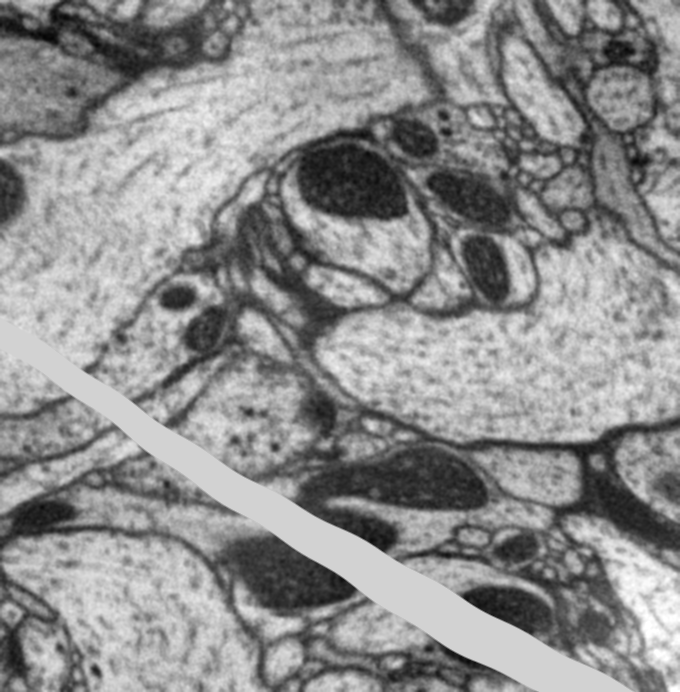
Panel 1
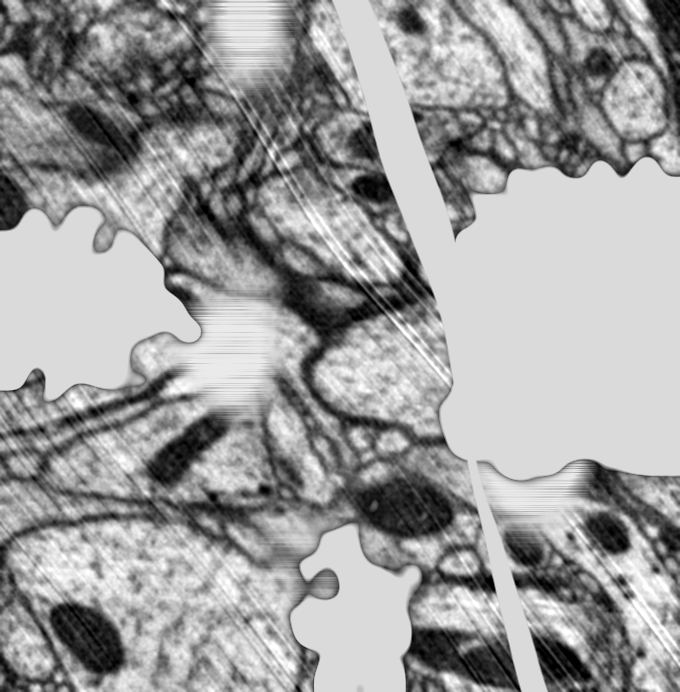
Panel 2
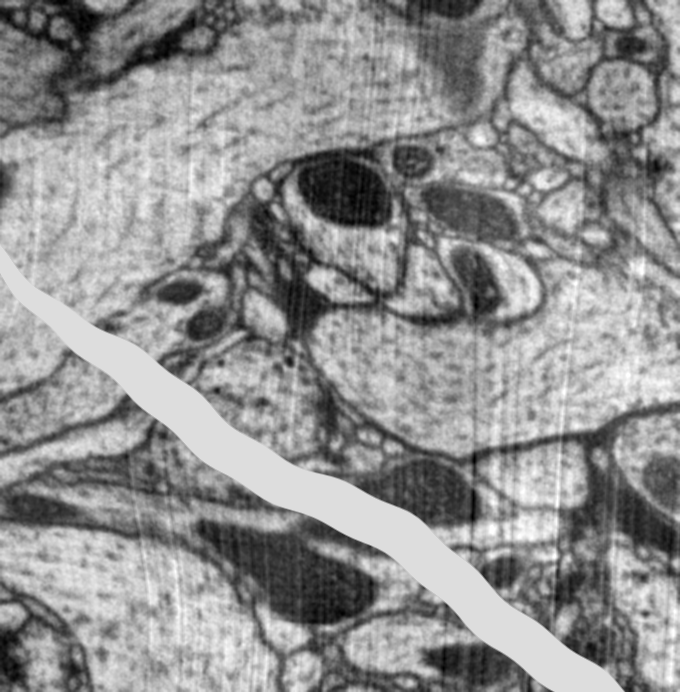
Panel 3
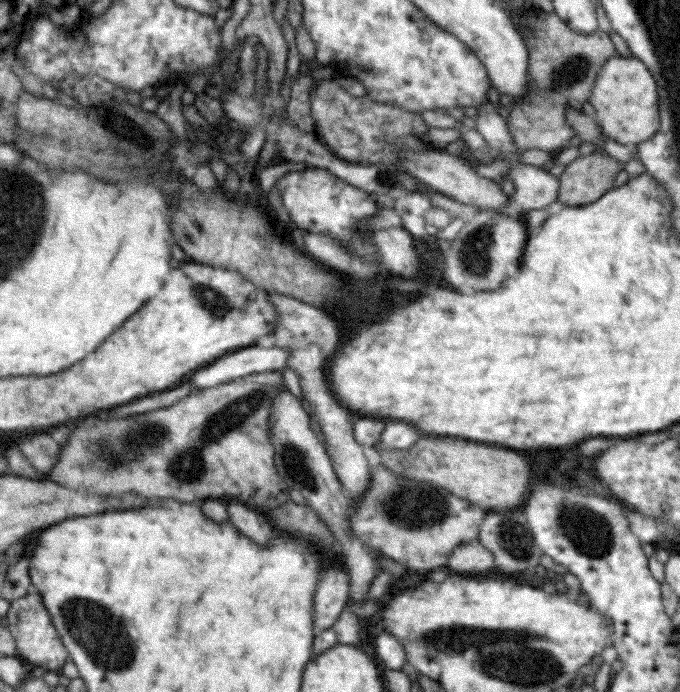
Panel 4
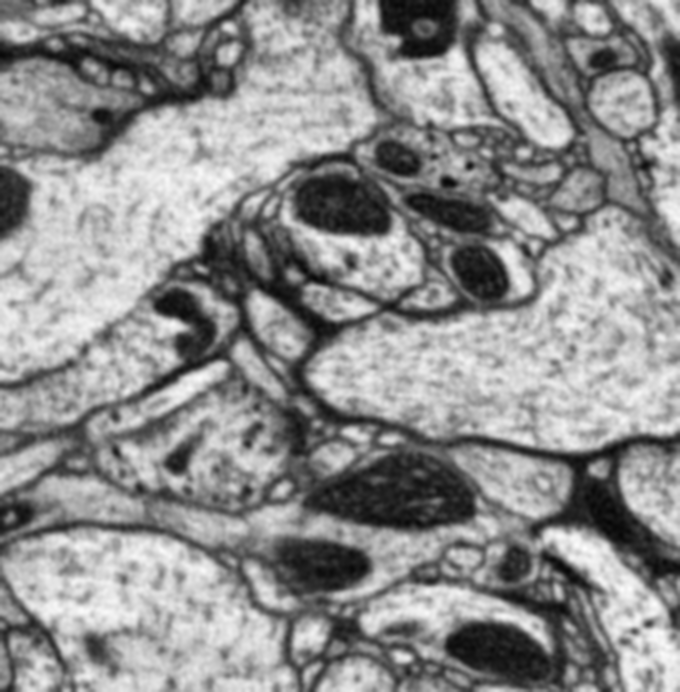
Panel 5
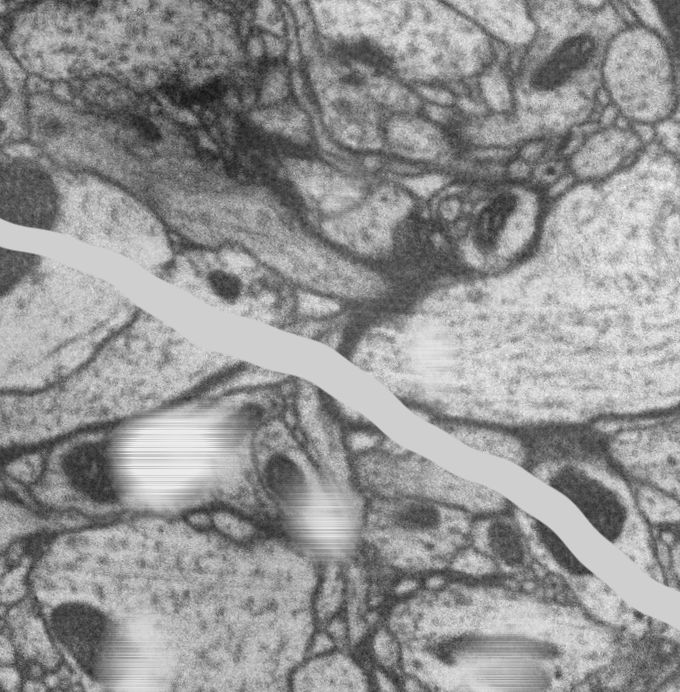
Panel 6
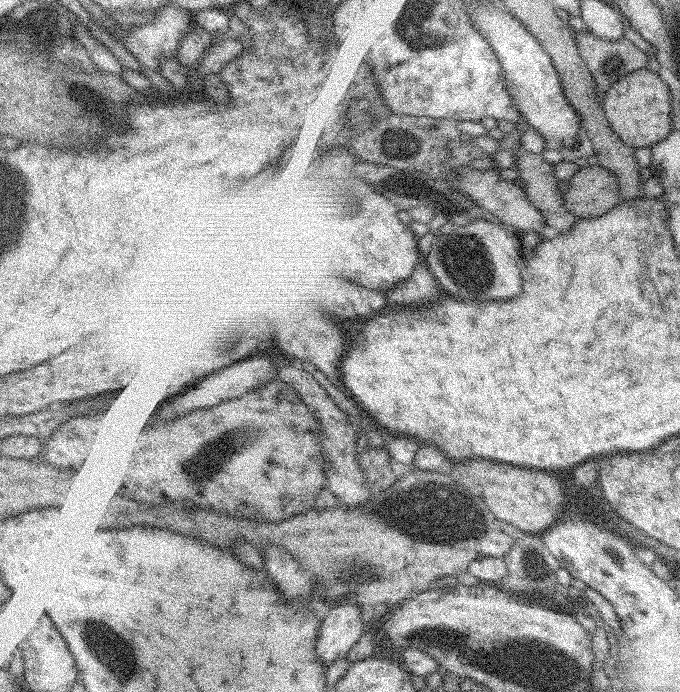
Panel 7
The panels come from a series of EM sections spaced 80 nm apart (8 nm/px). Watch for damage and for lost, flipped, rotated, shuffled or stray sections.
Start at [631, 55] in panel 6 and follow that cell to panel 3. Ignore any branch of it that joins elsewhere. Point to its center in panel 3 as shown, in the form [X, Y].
[617, 91]

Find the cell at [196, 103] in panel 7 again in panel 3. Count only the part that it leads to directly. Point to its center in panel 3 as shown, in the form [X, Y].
[77, 217]

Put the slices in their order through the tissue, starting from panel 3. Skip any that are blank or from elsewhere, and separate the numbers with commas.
3, 1, 5, 7, 2, 4, 6

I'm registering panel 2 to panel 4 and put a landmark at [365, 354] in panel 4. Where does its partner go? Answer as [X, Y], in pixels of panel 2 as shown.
[354, 357]

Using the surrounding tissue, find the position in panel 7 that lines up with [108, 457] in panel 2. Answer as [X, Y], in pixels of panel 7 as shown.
[136, 459]

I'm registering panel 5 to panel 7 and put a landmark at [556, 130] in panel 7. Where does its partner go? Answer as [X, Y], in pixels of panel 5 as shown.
[543, 128]

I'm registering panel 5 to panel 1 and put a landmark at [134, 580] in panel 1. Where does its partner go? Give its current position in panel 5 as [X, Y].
[132, 586]

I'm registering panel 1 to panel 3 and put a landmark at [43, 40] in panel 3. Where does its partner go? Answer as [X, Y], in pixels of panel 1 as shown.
[48, 46]

